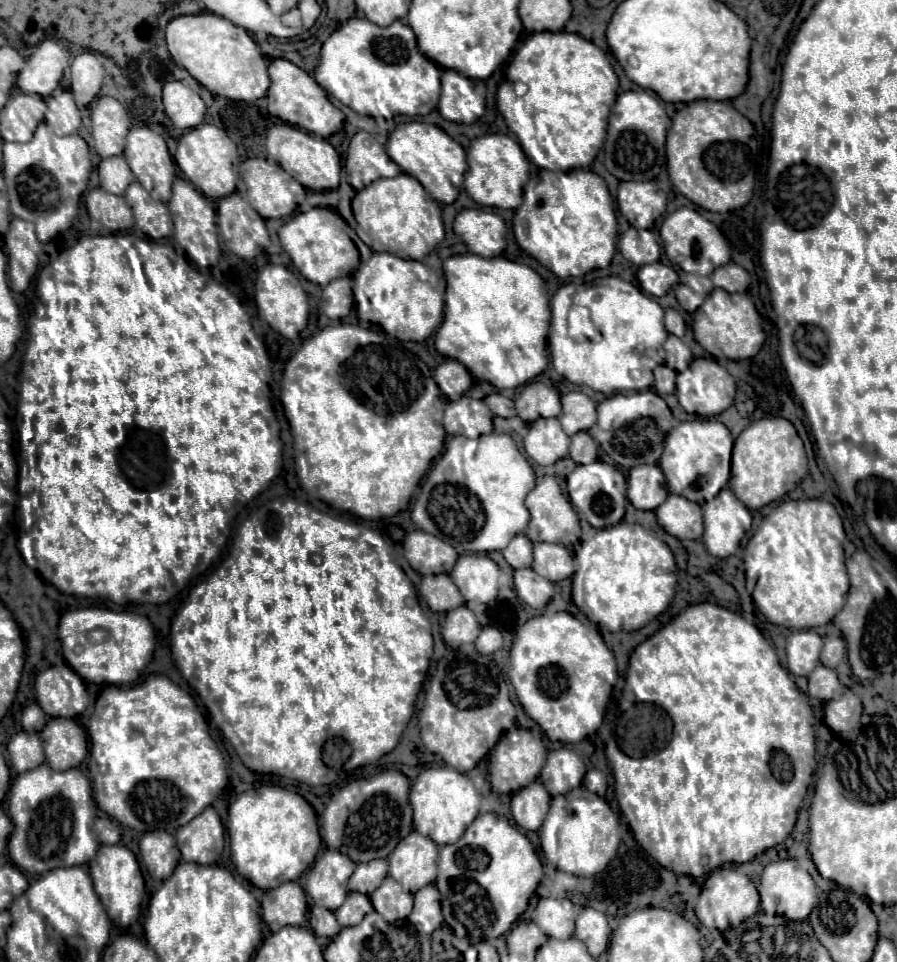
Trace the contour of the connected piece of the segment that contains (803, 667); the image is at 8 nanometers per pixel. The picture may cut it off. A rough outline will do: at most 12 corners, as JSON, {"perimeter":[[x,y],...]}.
{"perimeter":[[813,630],[787,640],[787,668],[807,676],[817,664],[823,640]]}

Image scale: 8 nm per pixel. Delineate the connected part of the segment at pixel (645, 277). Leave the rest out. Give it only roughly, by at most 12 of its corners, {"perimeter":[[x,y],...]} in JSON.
{"perimeter":[[661,262],[641,266],[643,292],[665,296],[679,282],[677,272]]}

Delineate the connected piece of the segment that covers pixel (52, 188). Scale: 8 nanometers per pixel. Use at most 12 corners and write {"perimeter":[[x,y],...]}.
{"perimeter":[[41,122],[3,144],[13,216],[39,242],[69,230],[92,170],[79,134]]}

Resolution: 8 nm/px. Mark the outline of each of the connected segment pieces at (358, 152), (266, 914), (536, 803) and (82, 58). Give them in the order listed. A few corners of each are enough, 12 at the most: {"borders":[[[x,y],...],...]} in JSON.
{"borders":[[[369,132],[349,142],[347,182],[361,190],[401,168]],[[297,882],[267,890],[261,916],[271,932],[299,926],[307,898]],[[541,782],[513,794],[511,814],[523,830],[539,830],[551,796]],[[81,52],[71,64],[71,92],[89,106],[103,84],[97,54]]]}

